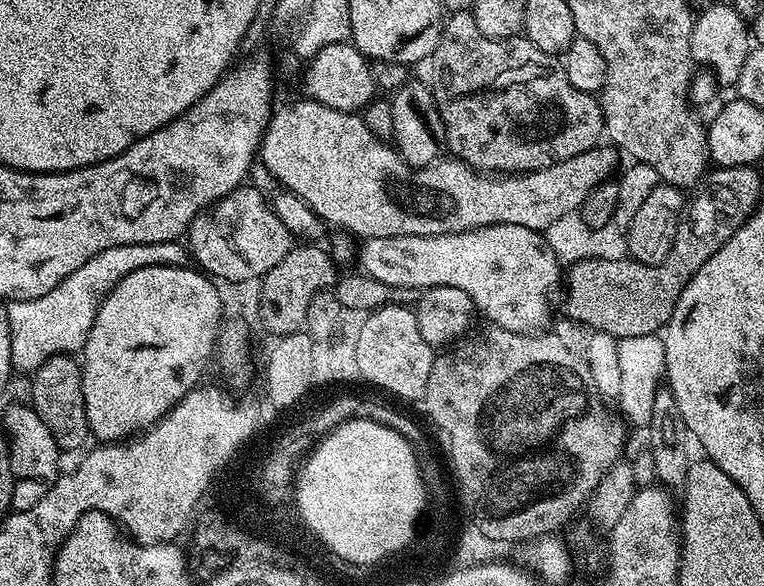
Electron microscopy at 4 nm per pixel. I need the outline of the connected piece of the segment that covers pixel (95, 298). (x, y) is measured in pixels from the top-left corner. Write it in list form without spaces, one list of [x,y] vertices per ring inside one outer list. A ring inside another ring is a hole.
[[[171,240],[170,242],[158,243],[130,243],[129,246],[107,247],[102,253],[90,258],[84,266],[74,270],[73,274],[67,276],[62,282],[44,294],[42,298],[28,300],[12,300],[7,303],[7,318],[10,321],[11,332],[11,362],[15,371],[31,374],[46,360],[52,356],[74,354],[81,351],[85,340],[89,336],[90,328],[96,317],[99,304],[108,290],[112,289],[122,277],[134,270],[145,269],[146,266],[174,265],[183,267],[190,258],[189,249],[181,242]]]

